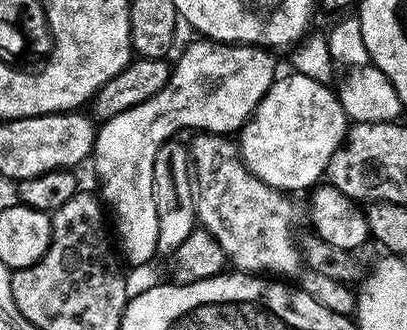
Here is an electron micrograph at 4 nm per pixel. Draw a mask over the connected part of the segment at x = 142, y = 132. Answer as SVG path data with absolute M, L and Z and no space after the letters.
M207 39L195 40L181 53L177 63L175 61L168 84L156 97L150 97L132 109L126 109L115 117L103 120L95 132L92 164L94 163L102 187L100 195L103 202L107 206L115 205L114 215L112 211L113 222L114 219L116 221L114 233L123 260L128 265L130 263L140 267L150 262L158 253L159 217L156 212L154 163L159 149L175 136L173 134L176 131L184 129L216 135L232 135L239 132L278 73L276 59L272 56L275 54L267 48Z

